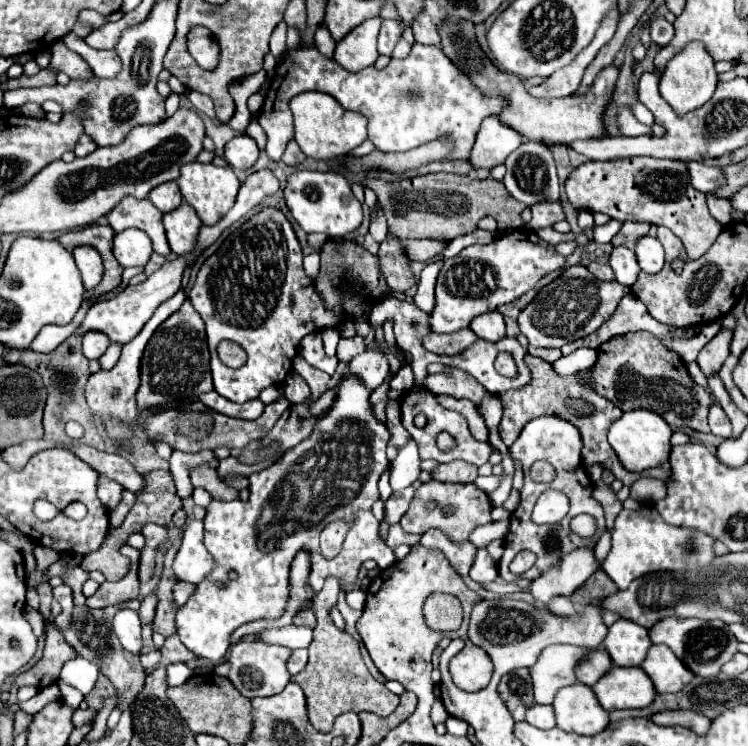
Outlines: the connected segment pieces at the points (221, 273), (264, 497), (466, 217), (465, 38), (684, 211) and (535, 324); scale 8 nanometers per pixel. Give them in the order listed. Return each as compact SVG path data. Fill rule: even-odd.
M266 208L260 214L252 216L248 222L244 222L224 240L220 250L214 252L202 264L188 298L192 300L194 308L198 310L198 314L206 324L206 336L212 356L210 364L212 364L214 390L220 396L228 398L230 402L238 404L258 398L258 394L268 386L284 384L286 376L292 372L292 360L298 354L300 340L306 334L324 330L328 328L328 324L332 324L332 316L328 316L328 310L324 308L320 294L314 288L314 282L302 270L302 250L294 236L294 230L288 224L288 220L282 216L282 212L274 208ZM222 340L232 340L246 350L248 360L244 366L234 370L220 362L216 348Z
M344 374L338 382L336 402L332 404L328 412L324 412L324 416L318 418L316 428L312 430L312 436L308 436L296 448L288 450L282 458L278 458L266 470L250 476L250 486L248 486L250 500L248 502L212 500L210 508L206 510L204 544L208 552L216 558L218 566L210 572L210 576L206 576L204 582L198 584L190 600L178 610L176 628L178 628L178 636L182 644L188 650L192 650L198 658L206 658L210 666L222 664L226 660L226 652L230 648L230 636L238 626L250 620L258 620L258 618L278 618L284 612L284 606L288 600L288 572L290 572L294 554L298 550L310 552L310 560L312 560L310 586L316 592L320 592L326 576L336 576L340 580L344 578L348 582L354 582L362 562L374 560L380 568L388 568L388 564L396 560L394 552L384 544L382 538L378 538L380 522L372 514L372 504L380 498L378 478L388 464L386 444L388 444L390 434L386 426L374 418L368 406L370 394L372 390L364 388L364 384L358 378ZM340 518L354 520L342 544L342 556L324 558L320 556L320 546L318 546L320 530L332 520L340 520ZM228 570L236 570L238 580L228 580Z
M426 174L404 178L396 182L384 180L362 180L362 186L372 188L382 204L382 210L388 218L388 234L398 238L440 238L454 240L462 234L470 234L478 228L478 220L492 216L498 222L500 232L512 232L522 228L520 212L526 208L516 198L508 194L502 182L494 178L478 180L460 174Z
M444 18L438 24L440 34L440 46L442 52L458 66L462 74L470 78L470 82L484 94L484 96L502 96L508 100L508 104L498 114L498 120L504 122L508 128L516 130L528 140L548 140L552 144L572 144L576 140L588 140L588 138L604 138L606 126L604 126L604 112L610 104L618 80L618 68L608 66L604 68L590 90L582 96L568 96L568 98L556 98L556 100L542 100L528 96L524 82L514 76L498 70L498 66L486 56L486 52L480 48L476 40L476 24L472 20L454 20Z
M652 156L586 162L570 172L564 182L566 196L574 208L604 212L620 222L648 222L670 228L684 244L690 258L700 258L720 234L718 224L706 206L706 196L690 182L690 172L682 160L662 160Z
M576 264L562 272L552 284L544 286L538 296L520 312L518 326L536 348L562 348L566 342L584 338L598 330L616 310L622 296L630 294L628 286L616 282L602 282L594 278L586 266Z

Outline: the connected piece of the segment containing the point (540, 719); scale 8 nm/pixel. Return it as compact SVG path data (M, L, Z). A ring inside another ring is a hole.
M536 704L526 712L526 722L536 726L536 728L554 728L556 726L556 716L554 716L554 708L552 706L542 706Z

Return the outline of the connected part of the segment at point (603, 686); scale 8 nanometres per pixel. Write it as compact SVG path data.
M614 666L608 674L604 674L594 686L592 686L598 702L602 704L604 710L624 710L624 708L648 708L654 698L656 690L652 688L652 680L648 680L646 672L642 668L620 668Z

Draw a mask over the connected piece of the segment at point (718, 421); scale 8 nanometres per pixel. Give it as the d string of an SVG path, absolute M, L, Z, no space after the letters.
M712 404L710 414L708 414L708 422L710 422L710 432L722 438L732 436L732 424L728 420L728 416L724 414L724 410L720 408L720 404Z

